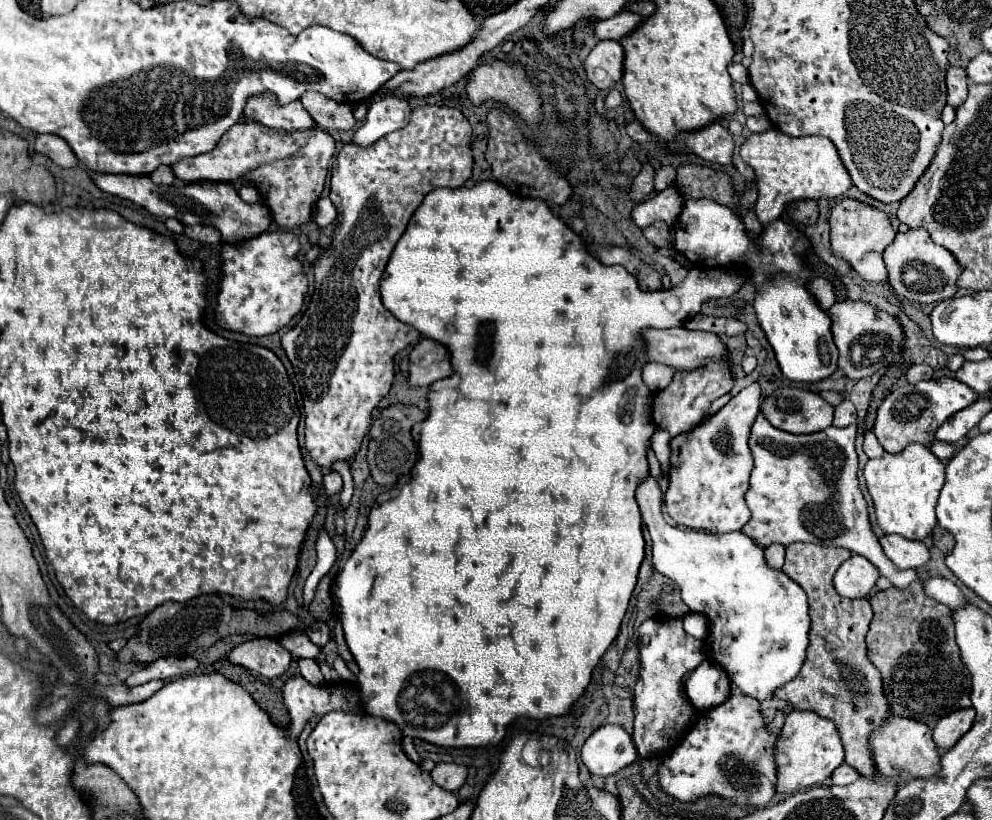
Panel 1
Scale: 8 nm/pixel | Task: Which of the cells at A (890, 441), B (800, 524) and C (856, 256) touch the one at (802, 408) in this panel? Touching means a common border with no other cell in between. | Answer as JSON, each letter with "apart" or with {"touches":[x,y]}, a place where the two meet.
{"A":"apart","B":{"touches":[790,431]},"C":"apart"}

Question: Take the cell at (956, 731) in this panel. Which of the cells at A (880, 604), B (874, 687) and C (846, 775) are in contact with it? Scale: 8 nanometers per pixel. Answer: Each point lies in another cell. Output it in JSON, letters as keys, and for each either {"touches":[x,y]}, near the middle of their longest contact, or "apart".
{"A":{"touches":[951,713]},"B":"apart","C":"apart"}

